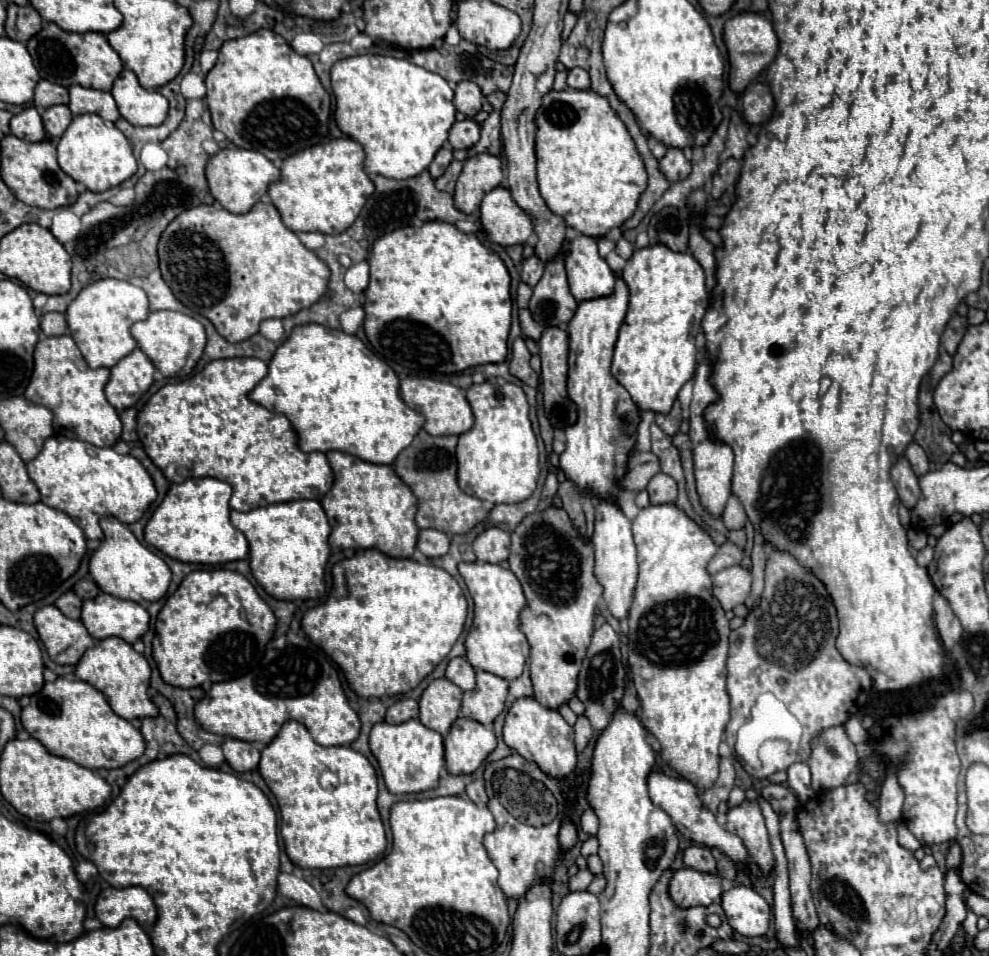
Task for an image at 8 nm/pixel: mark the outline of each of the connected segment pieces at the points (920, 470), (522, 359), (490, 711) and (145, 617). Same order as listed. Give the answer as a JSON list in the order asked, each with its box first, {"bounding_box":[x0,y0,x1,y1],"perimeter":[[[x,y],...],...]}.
[{"bounding_box":[904,443,928,477],"perimeter":[[[910,443],[908,449],[906,449],[906,453],[904,453],[904,457],[910,461],[912,471],[914,471],[918,477],[928,471],[928,457],[926,457],[926,453],[922,451],[922,447],[920,447],[918,443]]]},{"bounding_box":[508,337,538,387],"perimeter":[[[518,337],[518,339],[512,343],[512,359],[510,359],[508,369],[510,369],[510,373],[512,373],[514,377],[518,377],[522,383],[526,383],[526,385],[530,385],[530,387],[538,387],[538,375],[536,375],[536,371],[530,367],[530,351],[526,349],[522,337]]]},{"bounding_box":[460,671,508,727],"perimeter":[[[476,671],[476,687],[474,691],[466,691],[462,695],[460,713],[486,727],[492,727],[492,721],[504,709],[506,695],[508,695],[506,679],[492,675],[488,671]]]},{"bounding_box":[80,593,150,643],"perimeter":[[[100,593],[82,603],[80,621],[94,639],[120,637],[126,643],[134,643],[148,631],[150,615],[140,603]]]}]

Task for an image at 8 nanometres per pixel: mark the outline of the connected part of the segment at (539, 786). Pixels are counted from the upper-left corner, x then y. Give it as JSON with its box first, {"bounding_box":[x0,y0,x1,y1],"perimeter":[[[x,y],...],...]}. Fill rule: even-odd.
{"bounding_box":[484,753,564,899],"perimeter":[[[518,753],[486,763],[484,785],[490,797],[488,809],[496,819],[496,829],[484,835],[484,847],[500,871],[500,889],[508,897],[520,899],[532,883],[554,875],[556,855],[560,851],[558,829],[564,817],[562,791],[556,779]]]}

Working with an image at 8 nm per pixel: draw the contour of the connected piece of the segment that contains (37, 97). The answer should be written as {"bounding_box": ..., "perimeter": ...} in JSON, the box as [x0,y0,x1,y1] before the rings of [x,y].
{"bounding_box":[34,79,68,109],"perimeter":[[[42,79],[34,89],[34,105],[38,109],[46,109],[46,107],[60,105],[60,103],[68,105],[68,89]]]}

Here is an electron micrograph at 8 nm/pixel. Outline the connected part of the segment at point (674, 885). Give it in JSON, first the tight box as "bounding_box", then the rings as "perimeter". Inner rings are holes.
{"bounding_box":[668,867,722,909],"perimeter":[[[684,867],[672,875],[668,883],[668,895],[680,909],[718,903],[722,895],[720,877]]]}

